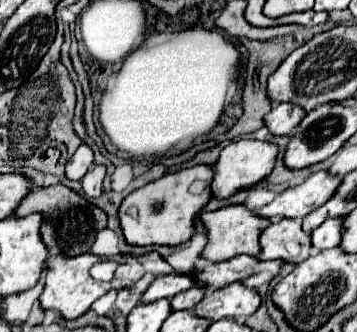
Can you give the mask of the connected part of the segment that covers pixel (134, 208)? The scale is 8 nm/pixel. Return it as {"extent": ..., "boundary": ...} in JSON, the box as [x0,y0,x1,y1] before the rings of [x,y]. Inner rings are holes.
{"extent":[119,165,213,245],"boundary":[[[195,165],[177,173],[163,175],[157,181],[127,195],[119,207],[123,235],[129,245],[181,245],[195,233],[195,219],[211,199],[213,167]]]}

